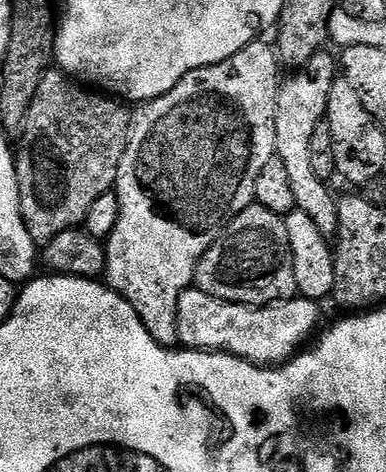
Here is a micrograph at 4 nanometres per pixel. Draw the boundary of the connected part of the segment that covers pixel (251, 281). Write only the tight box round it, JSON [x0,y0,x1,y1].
[194,203,297,307]

